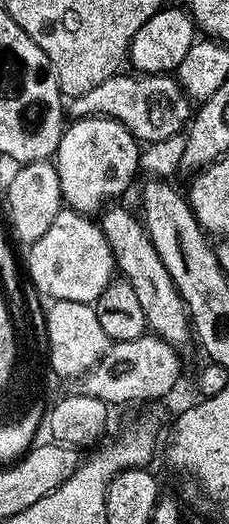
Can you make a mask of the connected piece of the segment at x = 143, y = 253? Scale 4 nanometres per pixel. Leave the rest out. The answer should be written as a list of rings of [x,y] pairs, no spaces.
[[[118,205],[107,206],[101,212],[100,226],[114,254],[115,264],[120,265],[121,274],[130,282],[132,289],[136,289],[136,298],[140,301],[140,309],[144,309],[147,328],[174,347],[185,348],[185,343],[192,339],[190,312],[186,309],[186,303],[180,297],[172,277],[168,277],[168,269],[164,269],[164,261],[160,261],[160,253],[156,253],[143,222],[128,208],[114,206]]]

